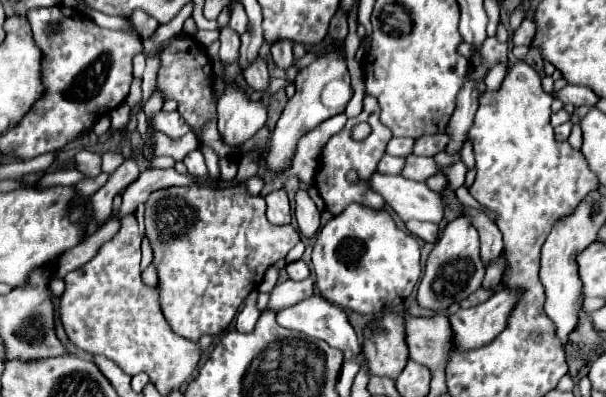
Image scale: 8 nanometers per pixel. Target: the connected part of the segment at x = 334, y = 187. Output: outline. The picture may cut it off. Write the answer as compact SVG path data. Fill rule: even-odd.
M365 96L365 108L363 108L363 112L359 116L347 120L347 126L327 142L327 146L325 146L323 154L321 154L321 160L319 160L319 172L317 172L315 184L317 184L319 194L323 196L323 200L327 204L327 210L333 216L341 214L353 202L357 202L361 206L367 206L371 210L383 210L385 208L385 200L377 192L367 190L365 180L371 178L371 174L377 170L377 162L385 154L385 146L387 146L389 138L391 138L391 130L385 128L385 126L381 126L381 122L379 122L379 106L377 106L377 100L373 96ZM361 122L367 122L371 126L371 134L365 140L353 140L351 138L351 130L353 130L353 126L357 126ZM349 170L357 170L359 172L359 178L361 180L357 184L347 182L345 174Z

